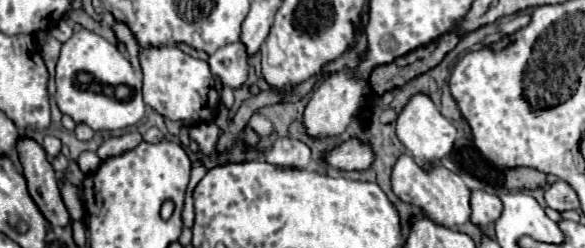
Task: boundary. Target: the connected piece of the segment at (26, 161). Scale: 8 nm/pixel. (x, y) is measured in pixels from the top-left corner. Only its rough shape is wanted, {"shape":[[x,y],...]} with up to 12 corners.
{"shape":[[27,138],[17,150],[33,202],[51,226],[69,212],[45,150]]}

